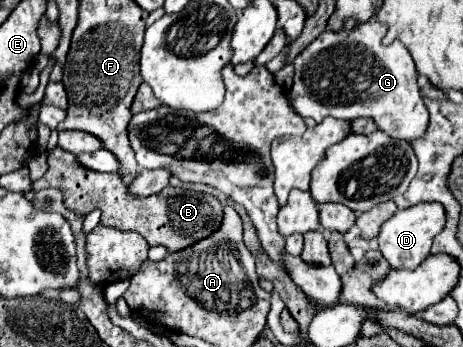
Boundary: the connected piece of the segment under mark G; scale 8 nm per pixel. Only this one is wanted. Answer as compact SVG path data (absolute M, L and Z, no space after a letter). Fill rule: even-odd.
M368 20L352 32L324 32L324 38L316 38L294 58L294 84L288 94L292 108L316 122L322 122L326 116L342 120L368 116L388 136L408 142L424 136L428 130L428 110L420 96L416 66L400 42L382 46L386 30L384 24Z

